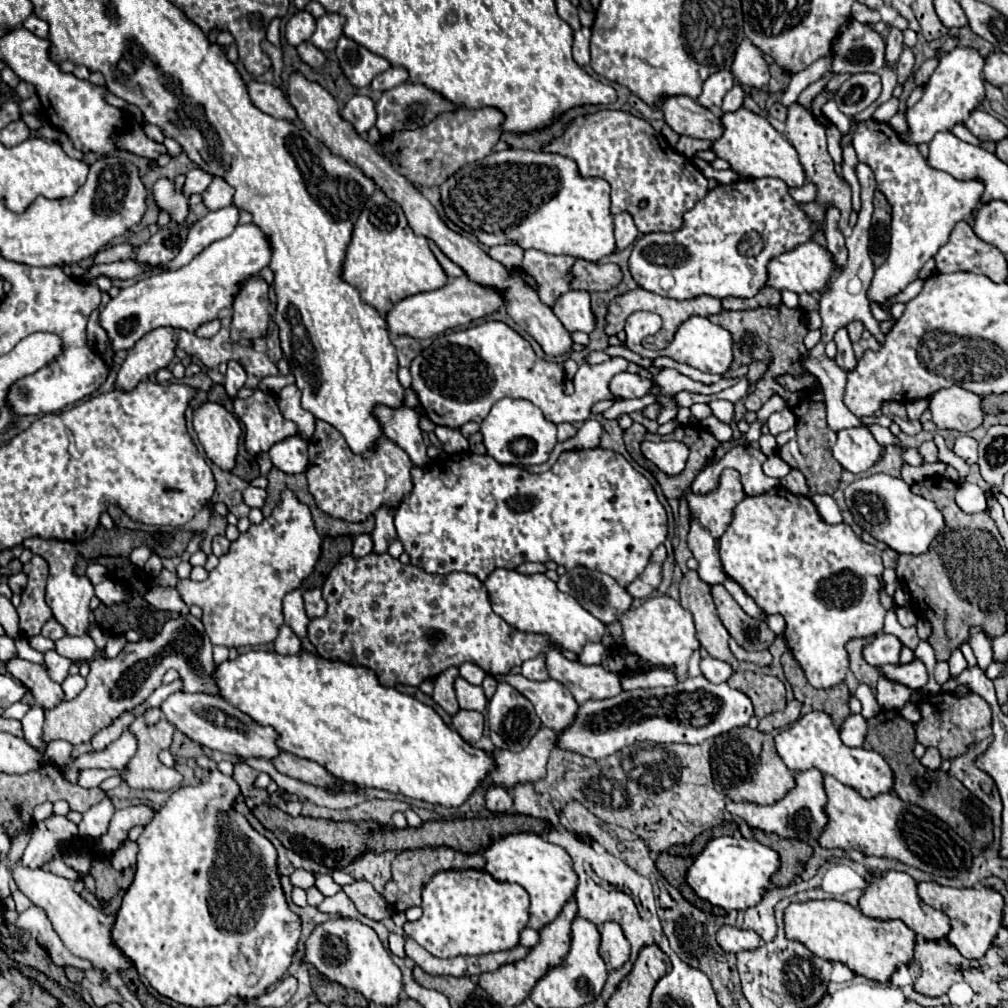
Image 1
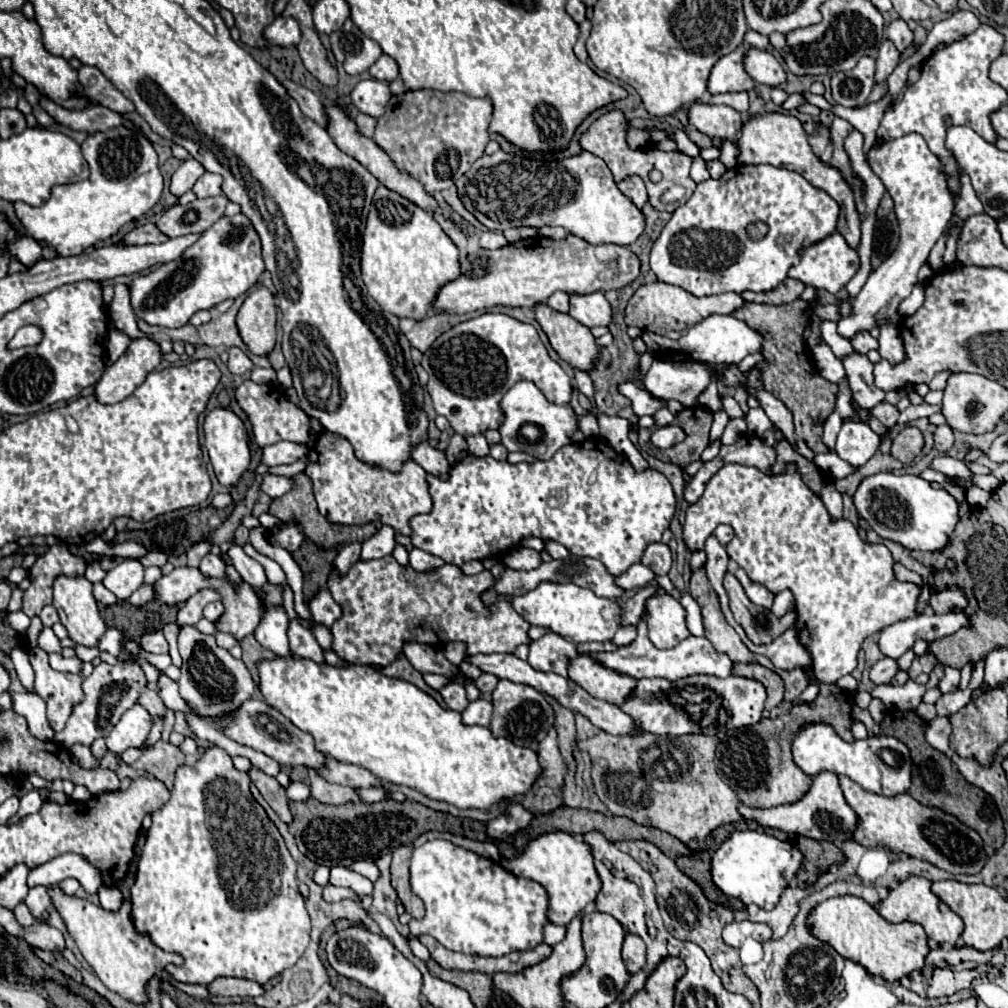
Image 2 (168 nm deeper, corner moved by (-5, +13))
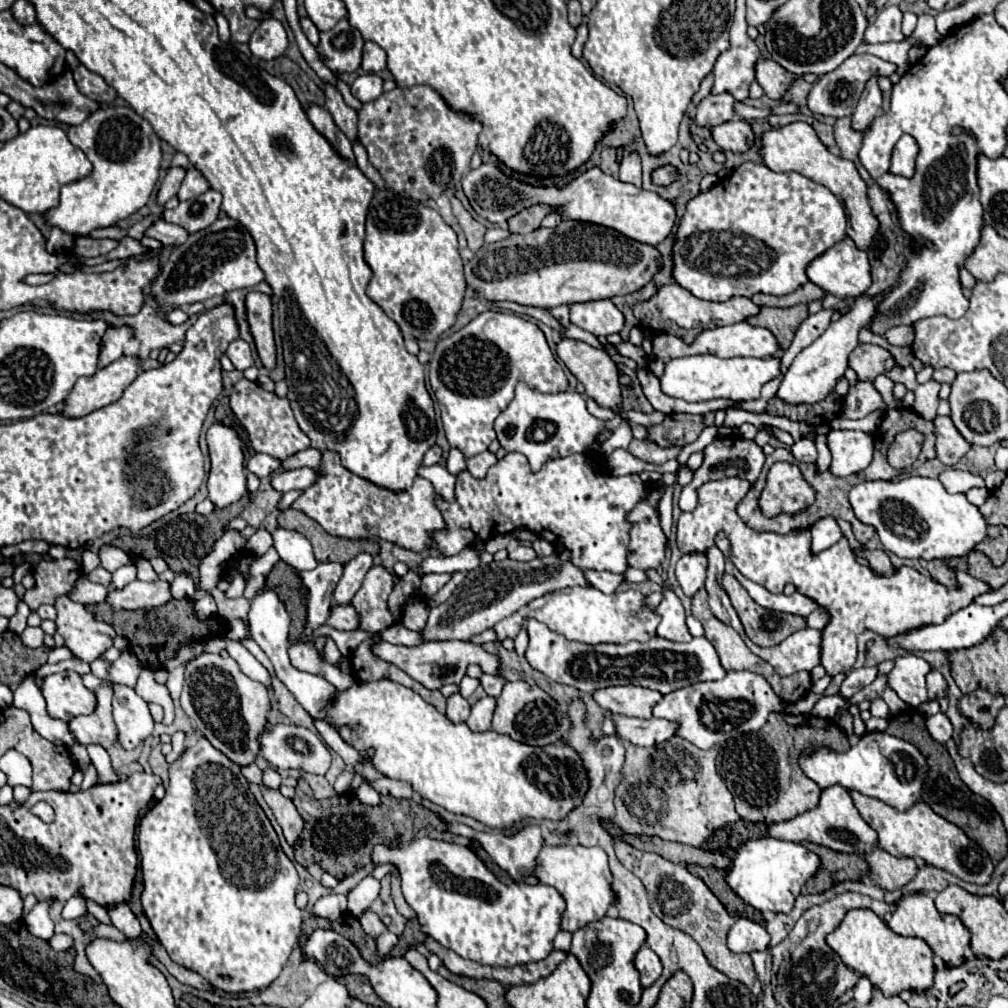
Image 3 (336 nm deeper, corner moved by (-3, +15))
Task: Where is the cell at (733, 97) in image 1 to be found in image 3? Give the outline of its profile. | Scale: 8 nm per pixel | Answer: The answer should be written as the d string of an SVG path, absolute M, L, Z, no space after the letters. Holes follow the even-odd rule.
M710 93L700 101L694 119L700 127L716 127L716 125L722 125L724 121L734 119L732 107L734 107L734 97L730 93L722 93L722 95Z

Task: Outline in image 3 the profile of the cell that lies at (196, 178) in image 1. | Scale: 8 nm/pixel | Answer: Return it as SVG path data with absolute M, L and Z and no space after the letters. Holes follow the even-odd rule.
M170 167L170 171L166 173L166 177L164 177L162 185L160 185L160 191L156 195L158 205L164 205L168 199L176 197L176 193L178 193L178 189L182 185L184 173L186 173L186 169L182 169L182 167Z

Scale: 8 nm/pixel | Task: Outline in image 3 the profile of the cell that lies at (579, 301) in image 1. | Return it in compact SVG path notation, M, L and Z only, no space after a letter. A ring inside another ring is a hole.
M610 299L572 303L570 321L596 337L608 337L612 333L620 333L624 327L624 315L616 309L616 305Z

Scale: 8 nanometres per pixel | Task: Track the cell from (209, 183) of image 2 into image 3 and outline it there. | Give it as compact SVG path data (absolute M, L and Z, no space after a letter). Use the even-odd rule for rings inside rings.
M192 165L186 169L186 177L182 181L182 187L178 191L178 199L180 201L186 201L186 199L192 199L204 191L208 191L210 185L208 181L202 177L202 173L198 169L194 169Z

